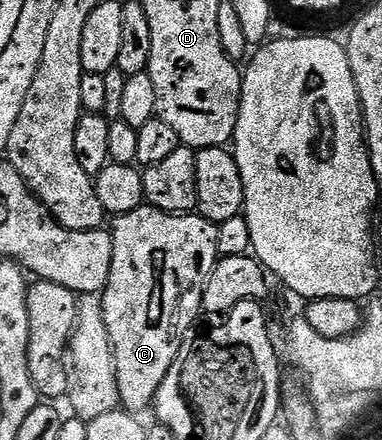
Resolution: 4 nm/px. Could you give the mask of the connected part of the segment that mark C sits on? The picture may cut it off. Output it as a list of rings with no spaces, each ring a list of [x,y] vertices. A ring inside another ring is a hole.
[[[144,204],[138,210],[133,210],[127,214],[117,215],[113,219],[113,222],[114,251],[112,252],[112,268],[106,281],[106,289],[101,293],[103,320],[104,324],[107,325],[108,334],[111,338],[111,348],[114,349],[115,376],[116,384],[119,385],[119,400],[121,405],[127,411],[141,412],[140,410],[144,409],[145,406],[147,409],[153,403],[160,384],[164,384],[164,376],[168,376],[168,368],[172,368],[172,364],[176,360],[180,348],[187,345],[188,338],[185,338],[185,334],[189,332],[190,325],[197,320],[198,314],[201,315],[203,313],[202,297],[204,296],[206,281],[209,279],[214,266],[217,265],[220,259],[219,227],[215,223],[204,220],[196,212],[189,214],[169,214],[149,204]]]

